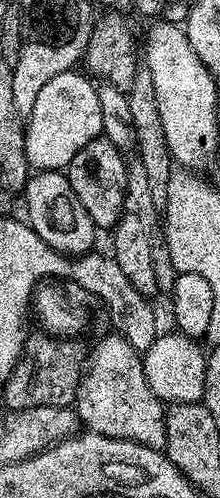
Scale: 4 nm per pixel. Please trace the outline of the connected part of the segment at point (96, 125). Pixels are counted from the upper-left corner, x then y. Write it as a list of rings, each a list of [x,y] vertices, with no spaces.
[[[70,70],[45,82],[38,91],[32,112],[25,117],[25,154],[32,169],[40,172],[65,170],[69,162],[77,158],[77,150],[103,135],[98,87],[94,83],[91,85],[92,81],[80,72]]]

